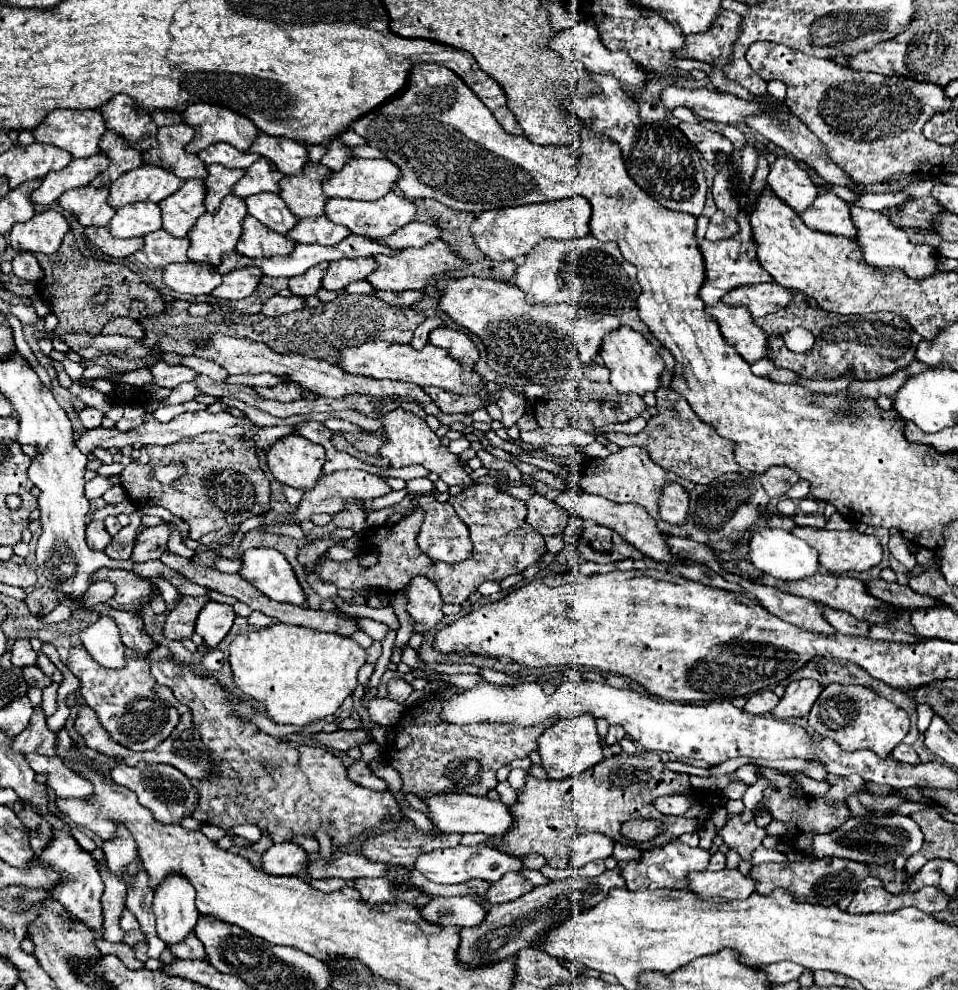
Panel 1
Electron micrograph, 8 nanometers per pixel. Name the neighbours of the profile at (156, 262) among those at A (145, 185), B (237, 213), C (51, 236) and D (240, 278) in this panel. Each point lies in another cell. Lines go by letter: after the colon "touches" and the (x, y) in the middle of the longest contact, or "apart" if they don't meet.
A: apart
B: touches (188, 247)
C: apart
D: apart

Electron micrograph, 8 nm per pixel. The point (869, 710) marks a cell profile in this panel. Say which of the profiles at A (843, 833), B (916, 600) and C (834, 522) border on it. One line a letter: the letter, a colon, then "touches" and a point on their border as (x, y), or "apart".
A: apart
B: apart
C: apart

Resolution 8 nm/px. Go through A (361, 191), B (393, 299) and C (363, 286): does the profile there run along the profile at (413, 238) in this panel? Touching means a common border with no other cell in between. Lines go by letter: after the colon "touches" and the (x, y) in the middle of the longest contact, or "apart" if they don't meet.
A: apart
B: apart
C: apart

